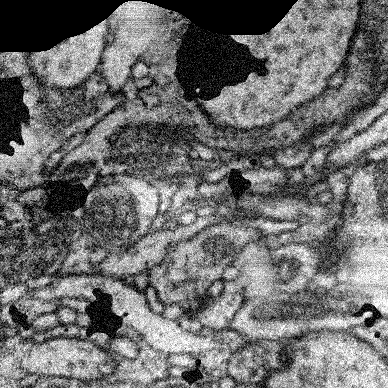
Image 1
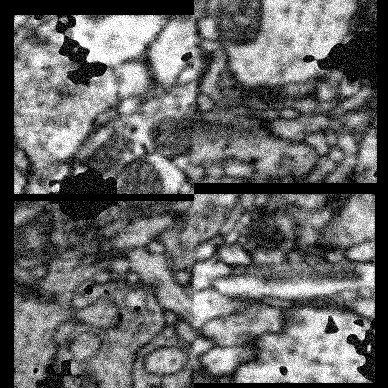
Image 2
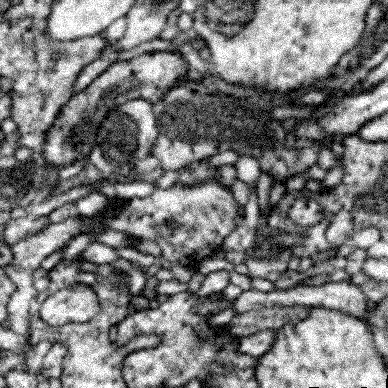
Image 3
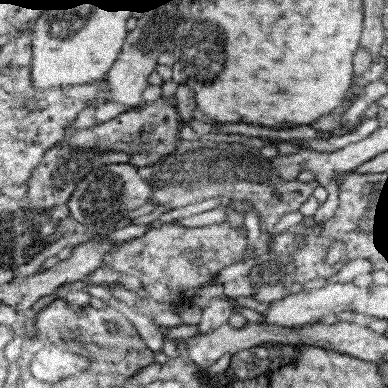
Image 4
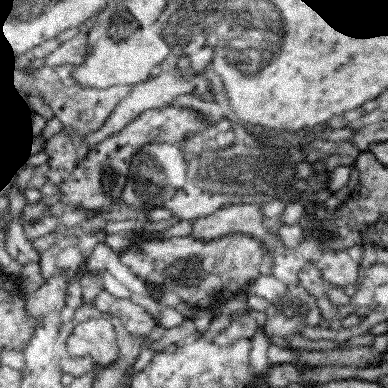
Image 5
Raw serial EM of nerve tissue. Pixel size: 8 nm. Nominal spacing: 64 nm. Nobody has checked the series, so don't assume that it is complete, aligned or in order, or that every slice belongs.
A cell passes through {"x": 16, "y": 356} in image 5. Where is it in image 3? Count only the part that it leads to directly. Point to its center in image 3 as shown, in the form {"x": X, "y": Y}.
{"x": 9, "y": 342}

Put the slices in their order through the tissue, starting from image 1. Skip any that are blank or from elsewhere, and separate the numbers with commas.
1, 2, 4, 3, 5

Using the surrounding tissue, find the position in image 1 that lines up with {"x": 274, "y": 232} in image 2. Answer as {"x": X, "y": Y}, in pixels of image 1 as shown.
{"x": 285, "y": 266}

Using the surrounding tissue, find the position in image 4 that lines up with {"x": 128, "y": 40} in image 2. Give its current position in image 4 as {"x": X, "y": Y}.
{"x": 97, "y": 56}

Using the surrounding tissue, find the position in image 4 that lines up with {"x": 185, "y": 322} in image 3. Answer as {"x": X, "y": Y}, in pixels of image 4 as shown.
{"x": 193, "y": 368}

